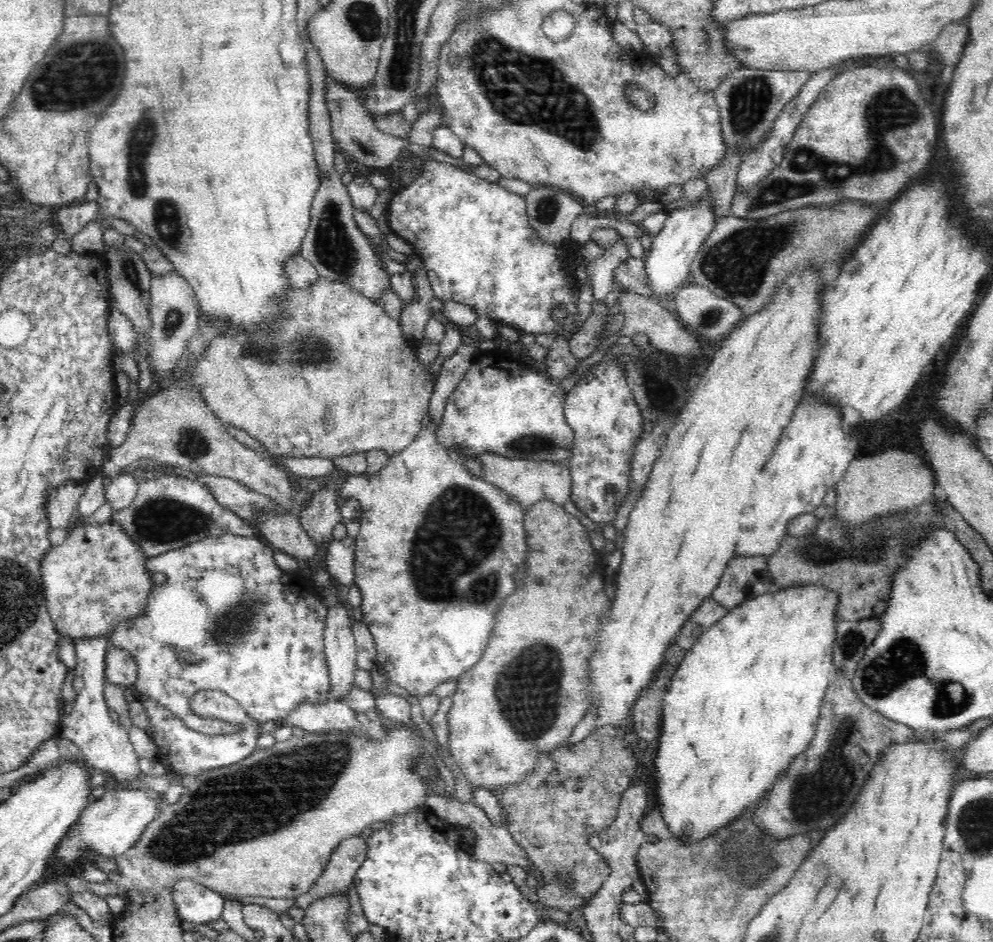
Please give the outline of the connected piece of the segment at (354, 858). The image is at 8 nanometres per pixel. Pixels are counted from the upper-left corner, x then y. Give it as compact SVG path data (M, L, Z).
M358 836L342 840L330 854L322 874L316 878L308 892L295 898L295 904L299 908L308 909L322 898L347 894L355 872L366 859L366 848L366 840Z

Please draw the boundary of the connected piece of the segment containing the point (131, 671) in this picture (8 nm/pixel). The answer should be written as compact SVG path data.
M109 645L106 654L106 682L133 687L138 676L138 661L130 651Z

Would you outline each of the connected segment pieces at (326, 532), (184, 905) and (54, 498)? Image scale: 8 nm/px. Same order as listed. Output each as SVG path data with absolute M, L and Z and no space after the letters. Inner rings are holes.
M333 480L330 485L332 488L328 486L320 492L313 493L309 505L296 512L298 524L316 546L322 546L324 542L332 542L332 529L336 524L344 522L336 504L337 486Z
M180 877L169 886L178 918L193 925L208 925L222 918L225 897L190 877Z
M74 480L58 486L48 494L48 518L54 530L70 530L77 515L77 504L86 485L79 485Z

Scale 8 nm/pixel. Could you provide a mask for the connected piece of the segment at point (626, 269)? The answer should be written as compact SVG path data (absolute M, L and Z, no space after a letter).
M630 257L616 265L613 270L613 286L621 288L630 294L636 294L655 299L657 296L648 281L645 261L641 258Z

